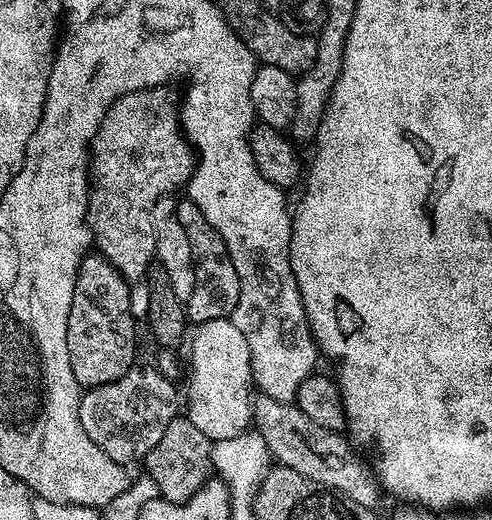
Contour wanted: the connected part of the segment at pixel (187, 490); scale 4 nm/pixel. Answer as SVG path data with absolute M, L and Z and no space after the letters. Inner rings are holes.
M177 417L169 421L169 429L165 429L165 434L157 445L145 456L145 474L157 483L160 496L170 503L184 503L207 484L207 480L212 478L213 470L211 466L212 440L193 421L186 417Z

